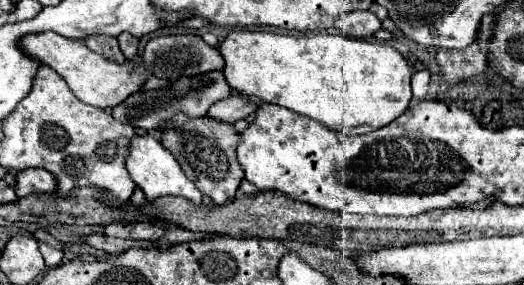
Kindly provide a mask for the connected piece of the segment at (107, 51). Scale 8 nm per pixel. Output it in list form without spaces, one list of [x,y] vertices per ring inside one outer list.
[[[92,35],[92,37],[86,37],[84,43],[92,51],[96,51],[96,53],[108,57],[108,59],[114,59],[114,61],[120,61],[120,63],[124,63],[124,59],[126,59],[120,53],[120,47],[118,47],[116,37],[110,37],[110,35]]]

